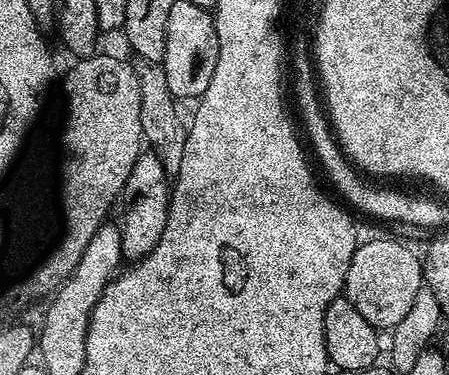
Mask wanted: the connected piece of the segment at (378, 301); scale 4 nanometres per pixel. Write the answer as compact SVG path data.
M372 239L357 246L344 278L343 294L372 327L393 329L409 312L418 291L424 286L424 269L419 254L416 256L406 244L396 239Z

